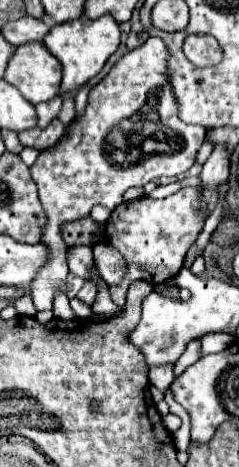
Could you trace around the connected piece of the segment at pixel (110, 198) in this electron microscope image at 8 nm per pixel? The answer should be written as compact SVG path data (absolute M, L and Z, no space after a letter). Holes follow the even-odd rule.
M150 37L142 47L126 53L112 71L90 91L84 113L70 123L62 139L52 147L38 155L36 163L30 167L32 179L38 185L38 195L46 213L46 225L42 231L40 243L50 249L46 265L38 271L38 277L30 283L30 297L36 311L52 309L56 293L66 293L66 243L62 239L62 225L68 221L76 221L88 217L94 205L104 205L108 209L116 209L122 203L122 195L130 187L144 187L148 181L156 177L172 177L186 173L194 161L196 153L204 141L206 129L198 125L186 125L178 117L178 99L174 97L174 89L170 89L168 79L168 49L166 43L158 37ZM148 95L158 99L156 113L160 115L160 123L166 125L166 133L172 139L172 149L168 153L152 153L144 155L140 165L134 167L110 167L106 157L106 135L118 125L122 119L132 117L144 105Z

